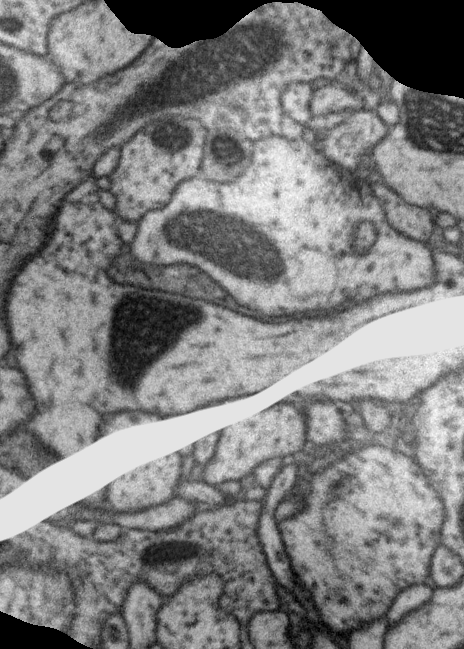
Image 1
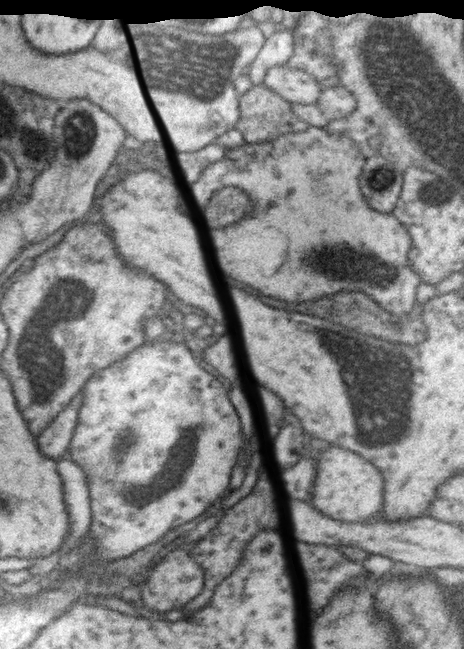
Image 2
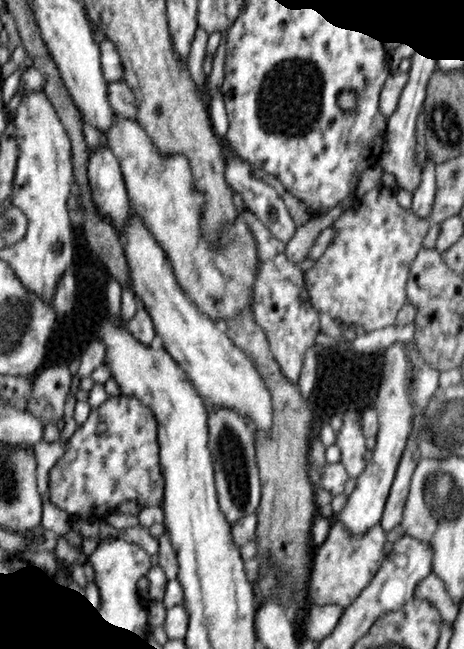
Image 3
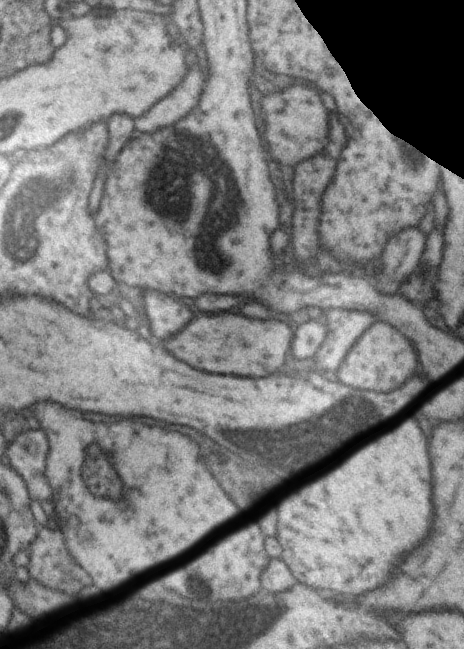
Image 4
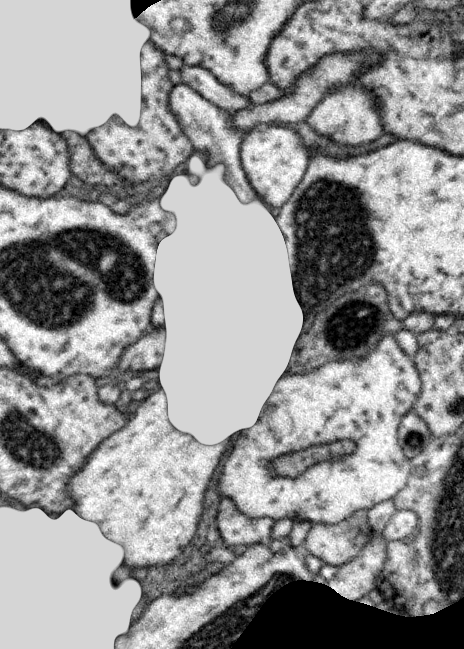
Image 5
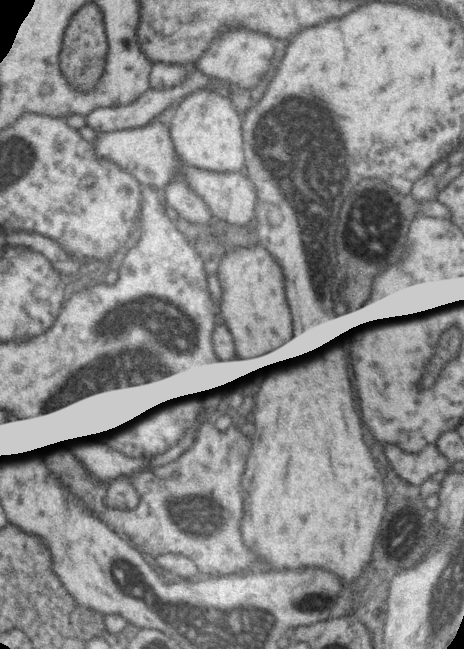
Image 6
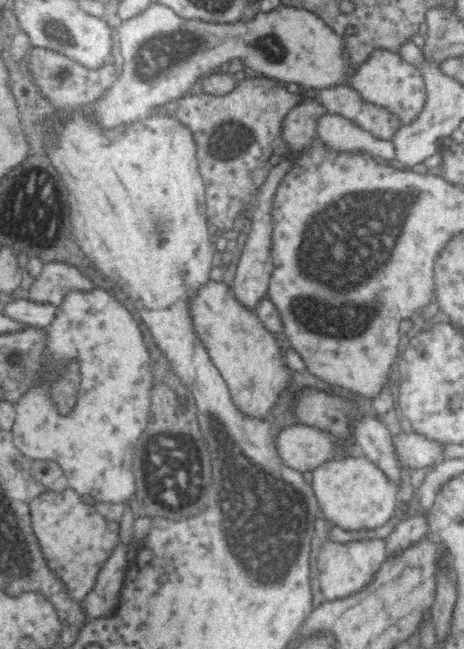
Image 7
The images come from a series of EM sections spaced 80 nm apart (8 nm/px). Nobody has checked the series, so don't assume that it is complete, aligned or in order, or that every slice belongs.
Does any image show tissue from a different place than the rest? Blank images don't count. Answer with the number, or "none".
3

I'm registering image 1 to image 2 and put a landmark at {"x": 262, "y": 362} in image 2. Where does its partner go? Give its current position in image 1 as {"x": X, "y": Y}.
{"x": 256, "y": 369}

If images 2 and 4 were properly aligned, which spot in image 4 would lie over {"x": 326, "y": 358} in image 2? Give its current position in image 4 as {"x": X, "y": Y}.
{"x": 268, "y": 430}

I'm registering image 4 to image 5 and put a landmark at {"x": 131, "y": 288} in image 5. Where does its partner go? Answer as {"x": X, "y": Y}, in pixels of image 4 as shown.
{"x": 210, "y": 270}

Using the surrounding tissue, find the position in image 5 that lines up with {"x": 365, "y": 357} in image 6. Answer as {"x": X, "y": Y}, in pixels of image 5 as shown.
{"x": 262, "y": 422}

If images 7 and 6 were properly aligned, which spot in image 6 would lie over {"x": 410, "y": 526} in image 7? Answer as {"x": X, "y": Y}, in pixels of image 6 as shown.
{"x": 170, "y": 76}

